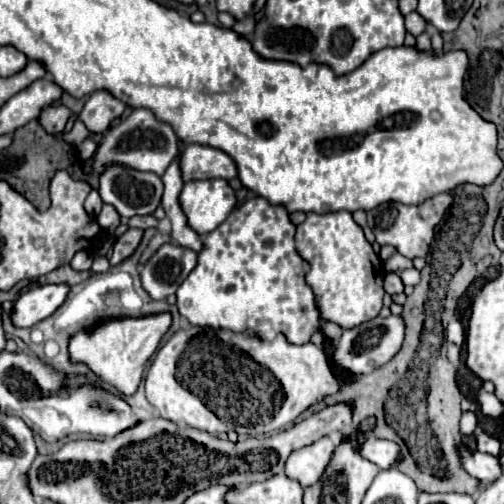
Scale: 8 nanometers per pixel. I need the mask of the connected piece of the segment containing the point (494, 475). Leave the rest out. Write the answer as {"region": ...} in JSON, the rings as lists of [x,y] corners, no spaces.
{"region":[[[463,448],[463,464],[465,464],[465,470],[471,476],[479,478],[481,482],[495,482],[503,474],[503,466],[499,458],[491,454],[469,452],[467,448]]]}

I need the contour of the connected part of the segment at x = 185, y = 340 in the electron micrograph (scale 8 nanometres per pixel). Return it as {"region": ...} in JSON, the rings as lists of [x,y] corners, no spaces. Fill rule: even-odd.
{"region":[[[181,328],[179,332],[175,332],[161,348],[159,352],[155,354],[155,360],[153,364],[149,366],[149,372],[147,372],[147,378],[145,378],[145,394],[147,394],[147,400],[159,410],[161,418],[167,418],[171,422],[185,422],[187,426],[191,428],[197,428],[197,430],[205,430],[209,434],[223,434],[223,432],[247,432],[247,436],[265,436],[281,426],[287,426],[287,424],[293,424],[297,416],[301,416],[309,406],[325,400],[327,396],[331,394],[337,394],[341,390],[341,380],[337,378],[335,370],[333,370],[333,362],[329,360],[329,356],[325,354],[323,348],[315,346],[313,342],[307,342],[307,344],[289,344],[283,336],[279,336],[275,342],[261,342],[257,338],[249,338],[245,334],[237,334],[237,332],[229,332],[229,330],[203,330],[203,328]]]}

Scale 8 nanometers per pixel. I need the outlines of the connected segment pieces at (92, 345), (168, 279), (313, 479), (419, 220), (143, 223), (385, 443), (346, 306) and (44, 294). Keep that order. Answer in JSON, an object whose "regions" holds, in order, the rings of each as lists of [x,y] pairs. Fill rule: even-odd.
{"regions":[[[[159,312],[141,318],[101,318],[89,332],[79,330],[69,338],[71,362],[83,362],[103,382],[115,386],[123,396],[137,392],[145,366],[157,352],[163,336],[171,328],[171,314]]],[[[163,244],[143,266],[141,286],[155,300],[163,300],[177,292],[185,276],[195,268],[197,252],[179,244]]],[[[321,438],[315,444],[293,452],[287,460],[285,474],[297,480],[301,486],[313,486],[321,480],[333,452],[335,452],[333,440]]],[[[449,192],[437,194],[435,198],[427,200],[421,206],[405,206],[405,204],[393,204],[385,202],[373,210],[367,212],[367,224],[375,234],[375,240],[379,244],[391,244],[397,248],[399,254],[413,260],[419,256],[427,256],[431,250],[431,242],[435,240],[435,228],[445,220],[447,210],[453,204],[453,196]]],[[[131,216],[131,218],[125,220],[125,222],[127,222],[127,226],[131,226],[131,228],[141,228],[141,230],[151,228],[151,226],[157,226],[157,218],[153,218],[153,216]]],[[[369,436],[369,440],[365,440],[359,448],[361,456],[365,456],[369,462],[377,464],[379,468],[391,468],[393,460],[397,460],[399,456],[399,448],[395,442],[389,440],[381,440],[375,436]]],[[[341,210],[329,214],[307,214],[307,220],[297,226],[295,244],[301,256],[305,256],[305,260],[311,264],[307,284],[317,296],[317,306],[321,308],[323,320],[331,320],[341,328],[355,328],[357,324],[379,316],[385,294],[385,268],[365,238],[363,228],[353,220],[351,212]]],[[[45,284],[41,288],[29,290],[21,294],[13,302],[13,310],[9,312],[9,318],[15,328],[31,328],[37,322],[51,316],[65,300],[69,292],[69,286],[65,284]]]]}

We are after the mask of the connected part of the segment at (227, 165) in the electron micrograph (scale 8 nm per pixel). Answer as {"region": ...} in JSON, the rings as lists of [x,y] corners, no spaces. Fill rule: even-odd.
{"region":[[[187,144],[179,158],[181,158],[179,166],[183,182],[209,180],[209,178],[231,180],[237,176],[233,160],[225,152],[211,146]]]}

